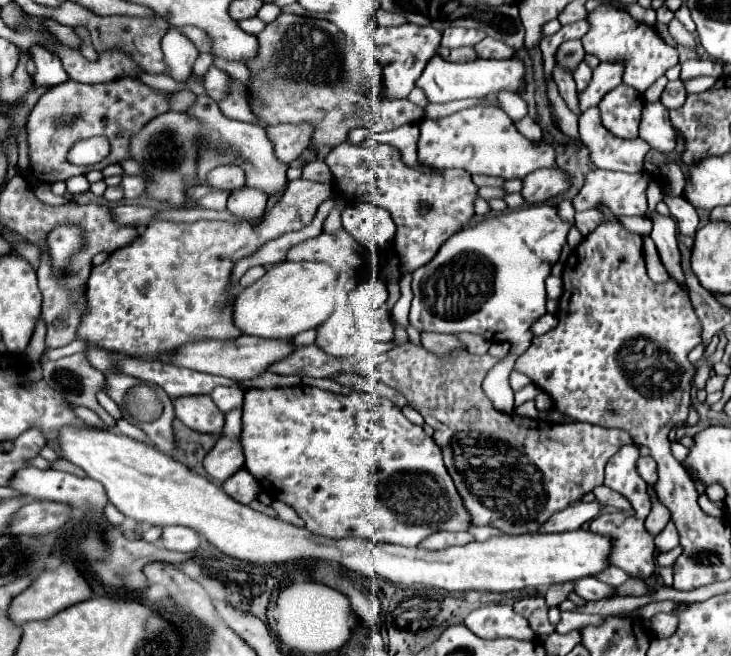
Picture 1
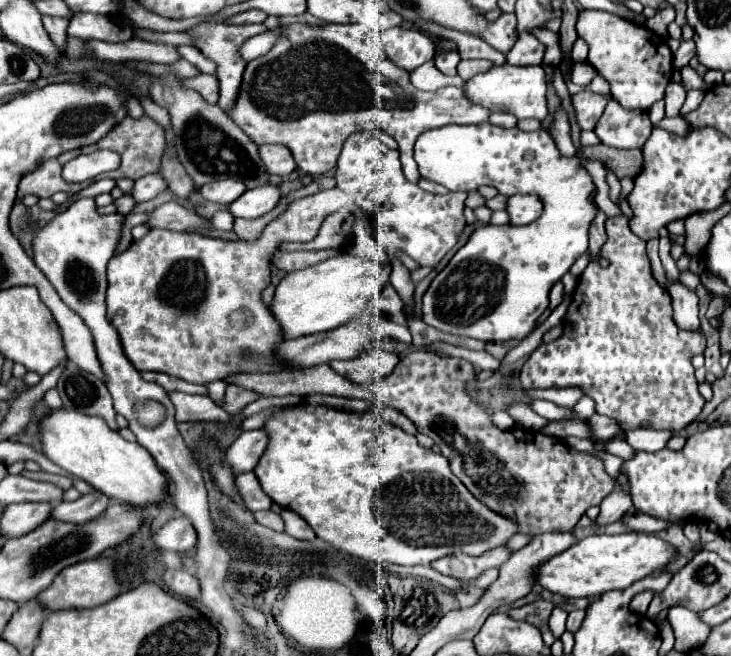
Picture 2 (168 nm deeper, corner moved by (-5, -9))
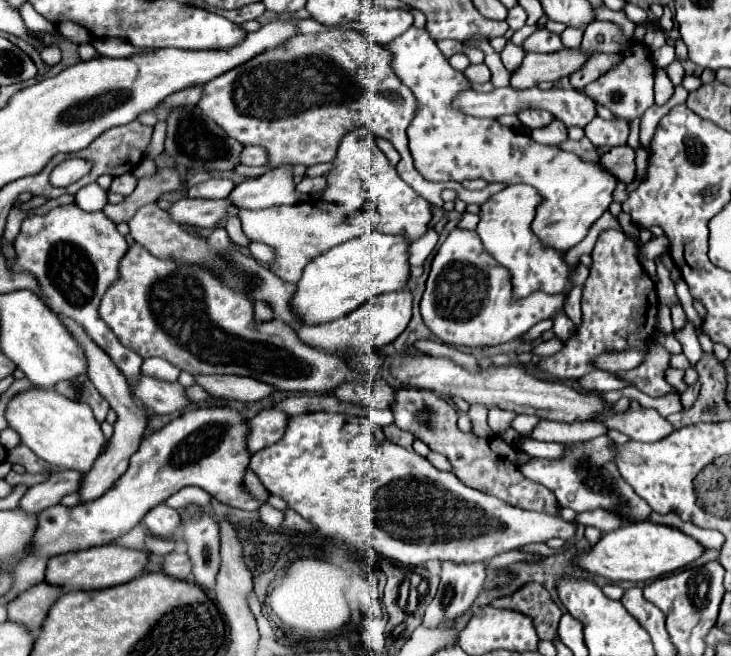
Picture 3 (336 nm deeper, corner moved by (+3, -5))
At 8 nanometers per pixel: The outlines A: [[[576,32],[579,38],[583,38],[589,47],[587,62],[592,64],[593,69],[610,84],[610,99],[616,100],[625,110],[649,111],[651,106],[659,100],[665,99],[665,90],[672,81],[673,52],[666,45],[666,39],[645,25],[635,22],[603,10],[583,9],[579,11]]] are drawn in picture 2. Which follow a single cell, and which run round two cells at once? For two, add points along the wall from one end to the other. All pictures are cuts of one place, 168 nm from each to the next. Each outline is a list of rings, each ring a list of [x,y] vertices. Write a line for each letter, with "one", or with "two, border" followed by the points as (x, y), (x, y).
A: one

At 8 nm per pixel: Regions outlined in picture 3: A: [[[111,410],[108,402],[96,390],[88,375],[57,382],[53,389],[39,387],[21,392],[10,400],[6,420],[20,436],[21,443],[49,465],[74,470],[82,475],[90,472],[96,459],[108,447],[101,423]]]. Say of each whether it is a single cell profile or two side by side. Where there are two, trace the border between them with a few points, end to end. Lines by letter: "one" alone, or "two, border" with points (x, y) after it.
A: two, border (52, 389), (72, 400), (86, 403), (91, 408), (93, 416), (100, 423)

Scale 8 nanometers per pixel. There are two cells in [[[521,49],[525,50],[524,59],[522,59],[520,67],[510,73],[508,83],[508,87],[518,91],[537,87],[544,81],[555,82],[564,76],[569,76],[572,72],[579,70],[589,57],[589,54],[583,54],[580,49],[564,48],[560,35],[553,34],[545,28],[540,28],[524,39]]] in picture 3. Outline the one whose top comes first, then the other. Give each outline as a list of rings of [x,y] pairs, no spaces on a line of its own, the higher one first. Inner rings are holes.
[[[540,28],[524,39],[521,49],[525,50],[525,53],[553,53],[560,52],[564,49],[564,46],[560,41],[560,35],[553,34],[545,28]]]
[[[562,49],[553,53],[525,53],[520,67],[510,73],[508,87],[524,91],[544,81],[555,82],[579,70],[589,54],[580,49]]]

